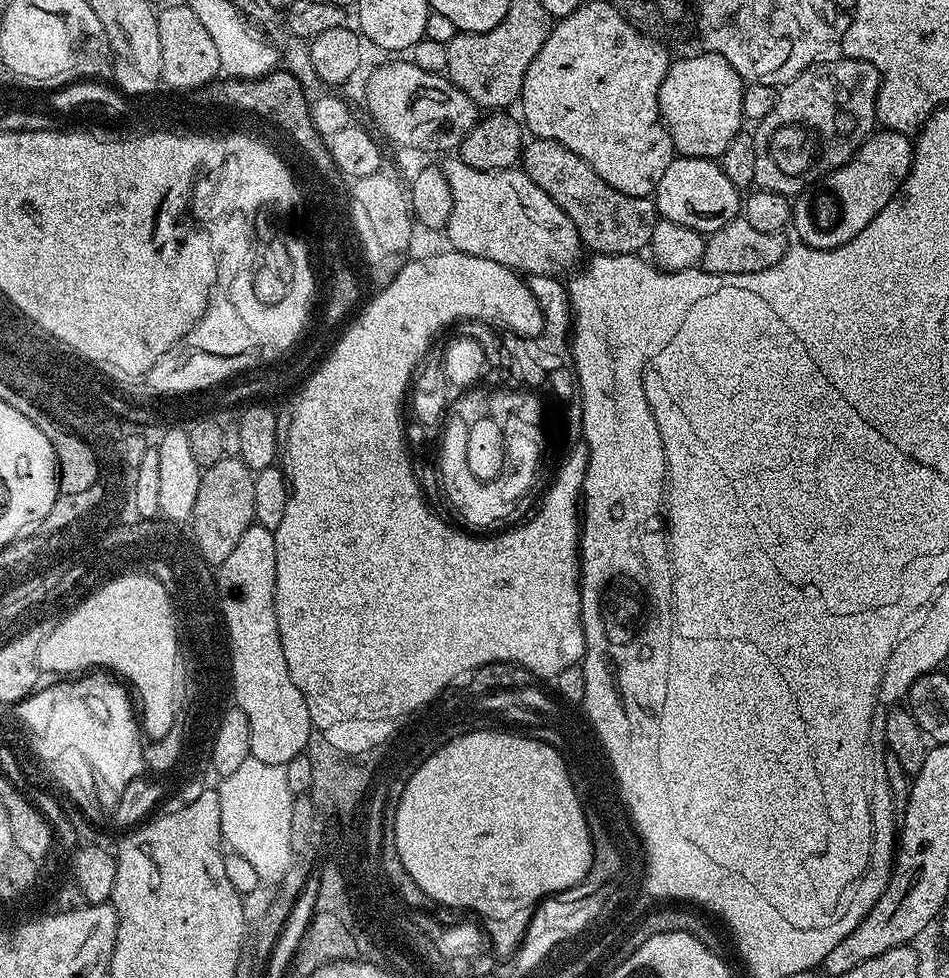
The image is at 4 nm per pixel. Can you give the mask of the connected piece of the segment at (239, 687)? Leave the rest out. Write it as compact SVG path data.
M253 522L246 530L246 534L242 534L242 539L238 542L238 546L234 546L234 550L230 554L230 558L226 558L226 562L222 562L219 568L219 575L216 577L216 586L225 592L226 597L226 626L230 626L233 633L234 641L234 690L240 692L240 700L237 707L241 708L246 714L246 718L250 722L250 750L254 758L258 758L258 762L270 762L271 764L286 765L290 762L290 758L301 755L307 746L307 740L314 731L312 727L312 719L310 718L310 710L306 710L306 698L302 698L302 690L298 690L298 686L294 686L294 678L290 678L290 670L286 666L286 654L282 654L282 642L280 641L280 631L278 630L278 622L276 621L276 534L266 529L265 526Z

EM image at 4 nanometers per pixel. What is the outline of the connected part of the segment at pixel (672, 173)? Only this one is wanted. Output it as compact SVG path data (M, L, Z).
M677 155L666 166L666 174L658 181L654 193L656 211L670 222L678 222L678 226L690 226L690 230L698 230L701 234L711 234L737 219L742 212L742 192L726 178L716 160L694 158Z

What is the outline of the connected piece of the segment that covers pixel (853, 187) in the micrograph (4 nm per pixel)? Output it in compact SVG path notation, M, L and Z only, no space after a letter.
M873 131L852 159L823 177L809 200L795 201L791 223L796 228L795 239L811 248L837 248L862 234L907 178L912 168L913 147L913 141L905 133Z

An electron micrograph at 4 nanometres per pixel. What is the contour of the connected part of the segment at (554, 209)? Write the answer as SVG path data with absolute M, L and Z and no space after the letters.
M448 158L442 167L446 174L446 182L450 182L452 209L446 235L455 251L470 254L478 258L490 258L490 262L498 262L511 268L513 272L556 276L563 274L567 268L577 267L576 259L582 253L580 235L563 210L546 195L541 188L515 167L503 168L497 172L490 170L474 170L474 166L466 166L459 158Z

